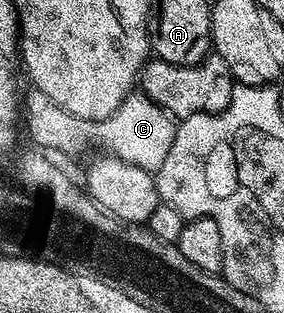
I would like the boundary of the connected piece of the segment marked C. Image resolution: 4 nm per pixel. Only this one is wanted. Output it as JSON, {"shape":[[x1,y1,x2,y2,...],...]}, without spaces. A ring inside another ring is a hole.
{"shape":[[29,87,22,98,22,122,35,147,46,152,54,150,62,154,74,154,94,143,102,146,109,155,115,156,144,170,156,172,175,139,175,121,162,107,140,92,132,92,123,100,119,108,104,121,84,120,65,112,54,100,49,99,39,89]]}

